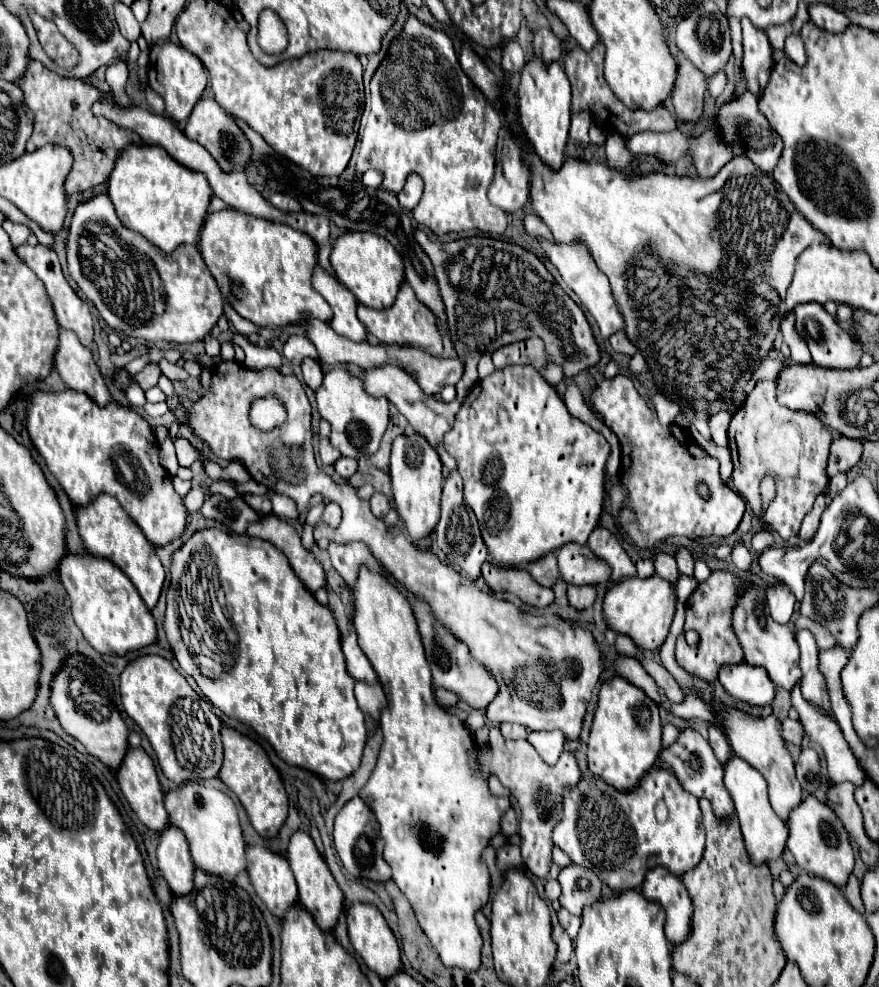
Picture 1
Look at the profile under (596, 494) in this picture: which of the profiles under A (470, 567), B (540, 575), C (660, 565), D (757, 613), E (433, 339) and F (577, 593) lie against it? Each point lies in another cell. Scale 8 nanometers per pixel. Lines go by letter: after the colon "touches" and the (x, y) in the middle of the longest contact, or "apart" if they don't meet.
A: touches (474, 514)
B: touches (540, 558)
C: apart
D: apart
E: apart
F: apart

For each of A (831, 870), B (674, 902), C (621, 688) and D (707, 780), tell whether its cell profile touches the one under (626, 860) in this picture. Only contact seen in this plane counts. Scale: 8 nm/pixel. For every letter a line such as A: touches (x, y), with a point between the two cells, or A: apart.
A: apart
B: touches (654, 868)
C: touches (618, 788)
D: touches (683, 786)

